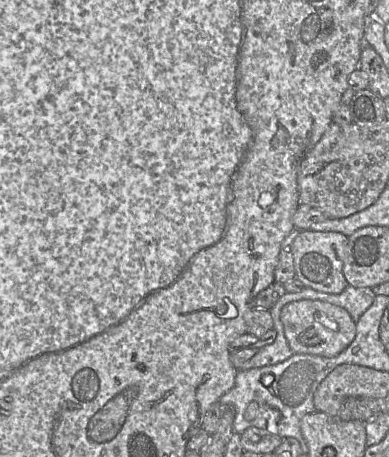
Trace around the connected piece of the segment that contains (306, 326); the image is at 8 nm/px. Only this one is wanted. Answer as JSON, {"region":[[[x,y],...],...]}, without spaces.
{"region":[[[299,300],[286,304],[281,310],[284,335],[294,354],[334,357],[346,349],[356,335],[356,323],[339,306],[321,300]]]}

